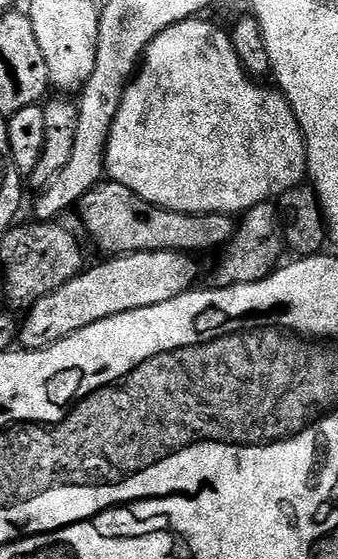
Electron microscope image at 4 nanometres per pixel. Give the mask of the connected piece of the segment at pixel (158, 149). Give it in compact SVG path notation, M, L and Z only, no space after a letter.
M195 17L188 21L180 21L164 33L160 33L146 46L146 53L140 60L140 66L127 86L122 104L119 107L118 117L114 122L110 145L108 148L108 162L106 175L113 182L132 189L154 207L163 207L165 211L179 211L185 215L229 215L241 216L252 210L256 205L277 200L288 191L293 191L307 178L308 164L306 161L306 138L296 121L296 113L292 113L292 105L282 95L282 92L273 86L261 87L261 82L255 81L237 56L231 36L214 23L209 23L206 17Z

